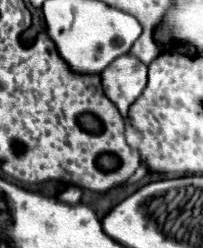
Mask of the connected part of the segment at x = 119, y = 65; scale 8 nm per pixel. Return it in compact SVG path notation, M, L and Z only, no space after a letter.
M124 55L112 61L108 69L104 69L102 87L108 99L120 109L124 119L128 116L128 107L142 95L146 87L146 71L148 67L138 59Z

